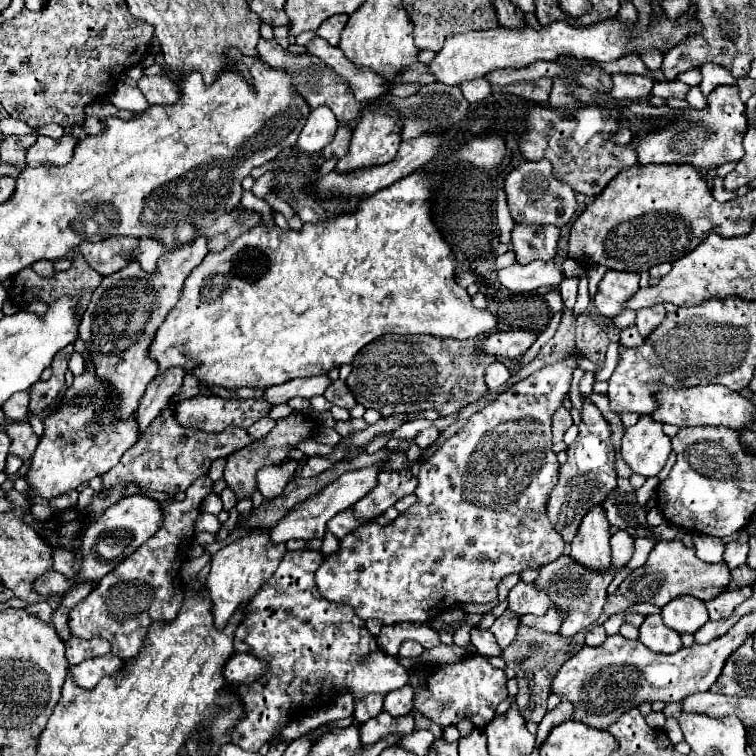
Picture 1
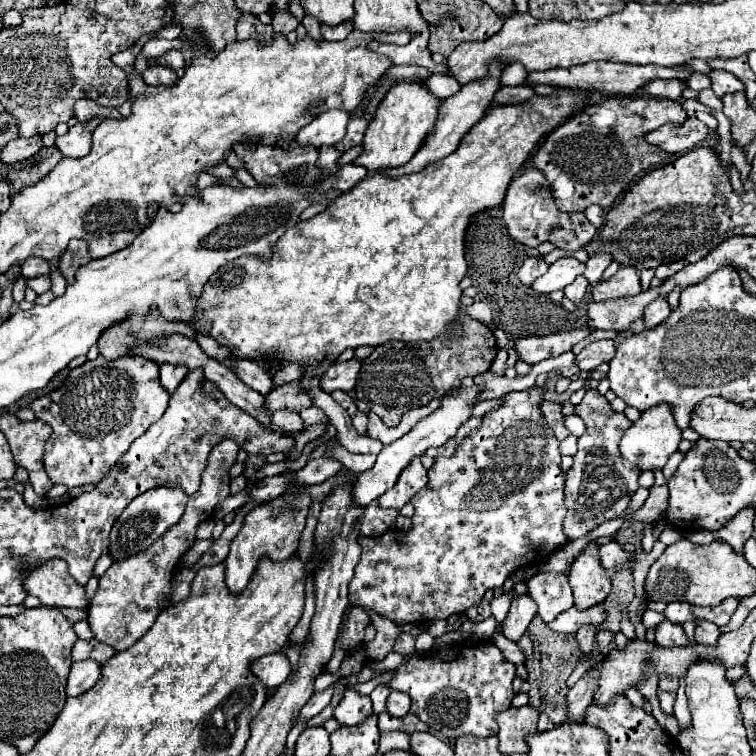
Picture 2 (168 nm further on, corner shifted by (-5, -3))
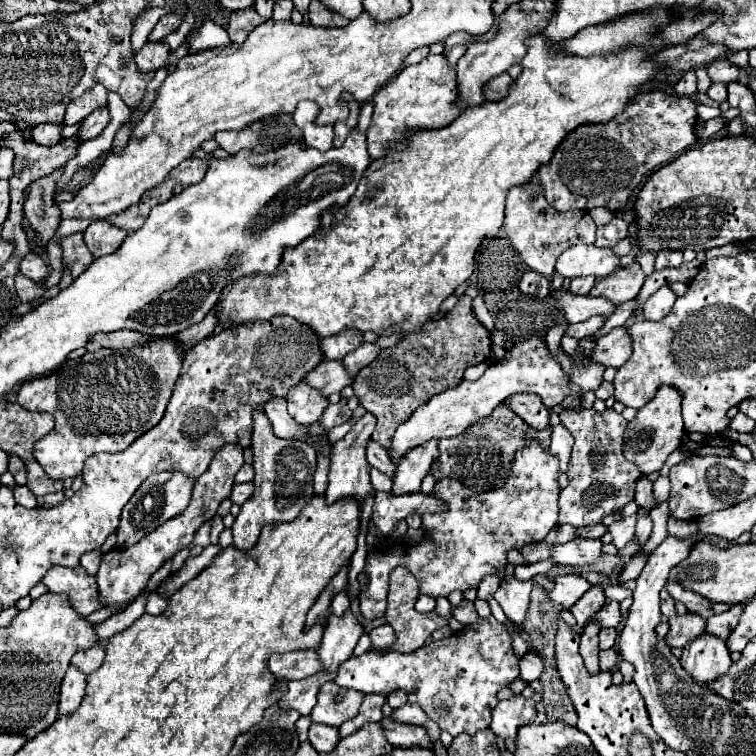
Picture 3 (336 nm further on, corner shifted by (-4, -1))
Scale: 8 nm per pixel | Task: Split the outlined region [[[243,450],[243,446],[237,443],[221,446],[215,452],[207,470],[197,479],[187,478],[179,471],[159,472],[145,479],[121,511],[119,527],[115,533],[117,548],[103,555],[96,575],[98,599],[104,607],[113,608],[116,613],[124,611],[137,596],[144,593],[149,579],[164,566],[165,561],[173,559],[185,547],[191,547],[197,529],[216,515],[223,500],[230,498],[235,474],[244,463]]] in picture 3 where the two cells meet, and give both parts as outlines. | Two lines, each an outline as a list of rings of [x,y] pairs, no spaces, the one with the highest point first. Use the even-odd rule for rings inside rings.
[[[228,443],[215,452],[207,470],[197,478],[192,488],[192,496],[184,512],[170,518],[161,524],[154,532],[138,541],[133,547],[114,549],[103,555],[96,575],[98,599],[104,607],[113,608],[114,612],[124,611],[125,607],[141,593],[144,593],[149,579],[164,562],[173,559],[180,550],[191,547],[194,534],[204,522],[208,522],[216,515],[221,502],[229,499],[234,485],[234,477],[244,463],[243,446]]]
[[[179,471],[159,472],[146,478],[121,511],[119,527],[115,533],[116,547],[118,549],[133,547],[161,524],[183,513],[191,499],[195,481],[196,479],[187,478]]]

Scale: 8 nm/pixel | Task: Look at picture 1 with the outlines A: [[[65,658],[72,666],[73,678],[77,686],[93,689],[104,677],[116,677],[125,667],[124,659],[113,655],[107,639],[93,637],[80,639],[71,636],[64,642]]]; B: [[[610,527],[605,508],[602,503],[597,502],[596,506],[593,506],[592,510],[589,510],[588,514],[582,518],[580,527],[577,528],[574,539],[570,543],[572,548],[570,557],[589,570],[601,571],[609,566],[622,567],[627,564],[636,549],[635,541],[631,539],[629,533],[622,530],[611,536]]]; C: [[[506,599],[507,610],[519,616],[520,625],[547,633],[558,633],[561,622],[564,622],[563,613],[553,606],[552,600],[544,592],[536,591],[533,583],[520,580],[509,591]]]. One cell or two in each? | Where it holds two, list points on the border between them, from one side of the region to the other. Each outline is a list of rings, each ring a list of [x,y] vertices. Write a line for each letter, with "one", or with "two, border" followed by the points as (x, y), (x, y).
A: two, border (111, 652), (87, 658), (72, 666)
B: two, border (611, 536), (609, 540), (611, 565)
C: two, border (552, 606), (540, 615), (528, 613), (519, 616)

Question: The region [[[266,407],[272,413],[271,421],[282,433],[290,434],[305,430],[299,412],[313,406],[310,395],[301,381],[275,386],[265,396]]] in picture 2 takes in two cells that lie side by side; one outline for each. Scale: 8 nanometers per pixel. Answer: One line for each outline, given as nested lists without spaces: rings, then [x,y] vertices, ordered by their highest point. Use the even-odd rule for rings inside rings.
[[[301,381],[287,382],[282,386],[273,387],[270,394],[265,396],[265,403],[271,413],[285,408],[299,413],[313,406],[313,401]]]
[[[289,408],[276,410],[272,413],[271,421],[273,425],[278,427],[279,431],[285,434],[305,430],[300,414]]]

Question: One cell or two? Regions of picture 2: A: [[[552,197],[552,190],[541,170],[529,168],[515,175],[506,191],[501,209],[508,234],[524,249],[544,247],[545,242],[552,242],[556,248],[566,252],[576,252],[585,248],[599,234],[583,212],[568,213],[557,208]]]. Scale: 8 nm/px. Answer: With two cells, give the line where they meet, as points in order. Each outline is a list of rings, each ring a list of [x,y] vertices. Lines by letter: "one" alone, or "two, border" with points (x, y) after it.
A: one

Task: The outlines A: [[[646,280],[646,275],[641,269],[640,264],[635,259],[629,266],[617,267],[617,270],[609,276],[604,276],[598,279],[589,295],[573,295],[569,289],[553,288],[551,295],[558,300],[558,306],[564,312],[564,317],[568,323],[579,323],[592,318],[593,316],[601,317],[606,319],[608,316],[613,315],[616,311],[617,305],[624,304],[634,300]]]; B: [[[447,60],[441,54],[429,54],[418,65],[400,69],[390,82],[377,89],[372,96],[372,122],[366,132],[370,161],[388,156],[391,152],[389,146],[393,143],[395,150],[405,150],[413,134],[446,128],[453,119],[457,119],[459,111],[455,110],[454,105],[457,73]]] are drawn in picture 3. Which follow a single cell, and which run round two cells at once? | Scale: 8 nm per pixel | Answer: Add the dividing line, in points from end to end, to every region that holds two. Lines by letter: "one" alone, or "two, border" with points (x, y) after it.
A: two, border (589, 295), (606, 297), (616, 305)
B: one

